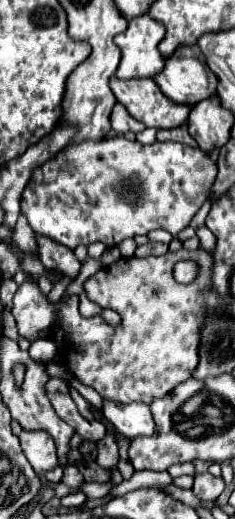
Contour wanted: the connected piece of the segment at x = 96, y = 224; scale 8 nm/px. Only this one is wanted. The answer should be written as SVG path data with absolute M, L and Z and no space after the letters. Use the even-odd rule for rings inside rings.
M123 136L103 138L97 142L87 140L65 148L33 172L27 188L23 190L21 214L27 218L35 234L47 236L69 250L95 242L103 242L107 248L113 248L125 238L145 236L157 228L177 236L191 224L201 204L209 198L215 178L217 164L203 150L179 142L153 142L145 146Z

